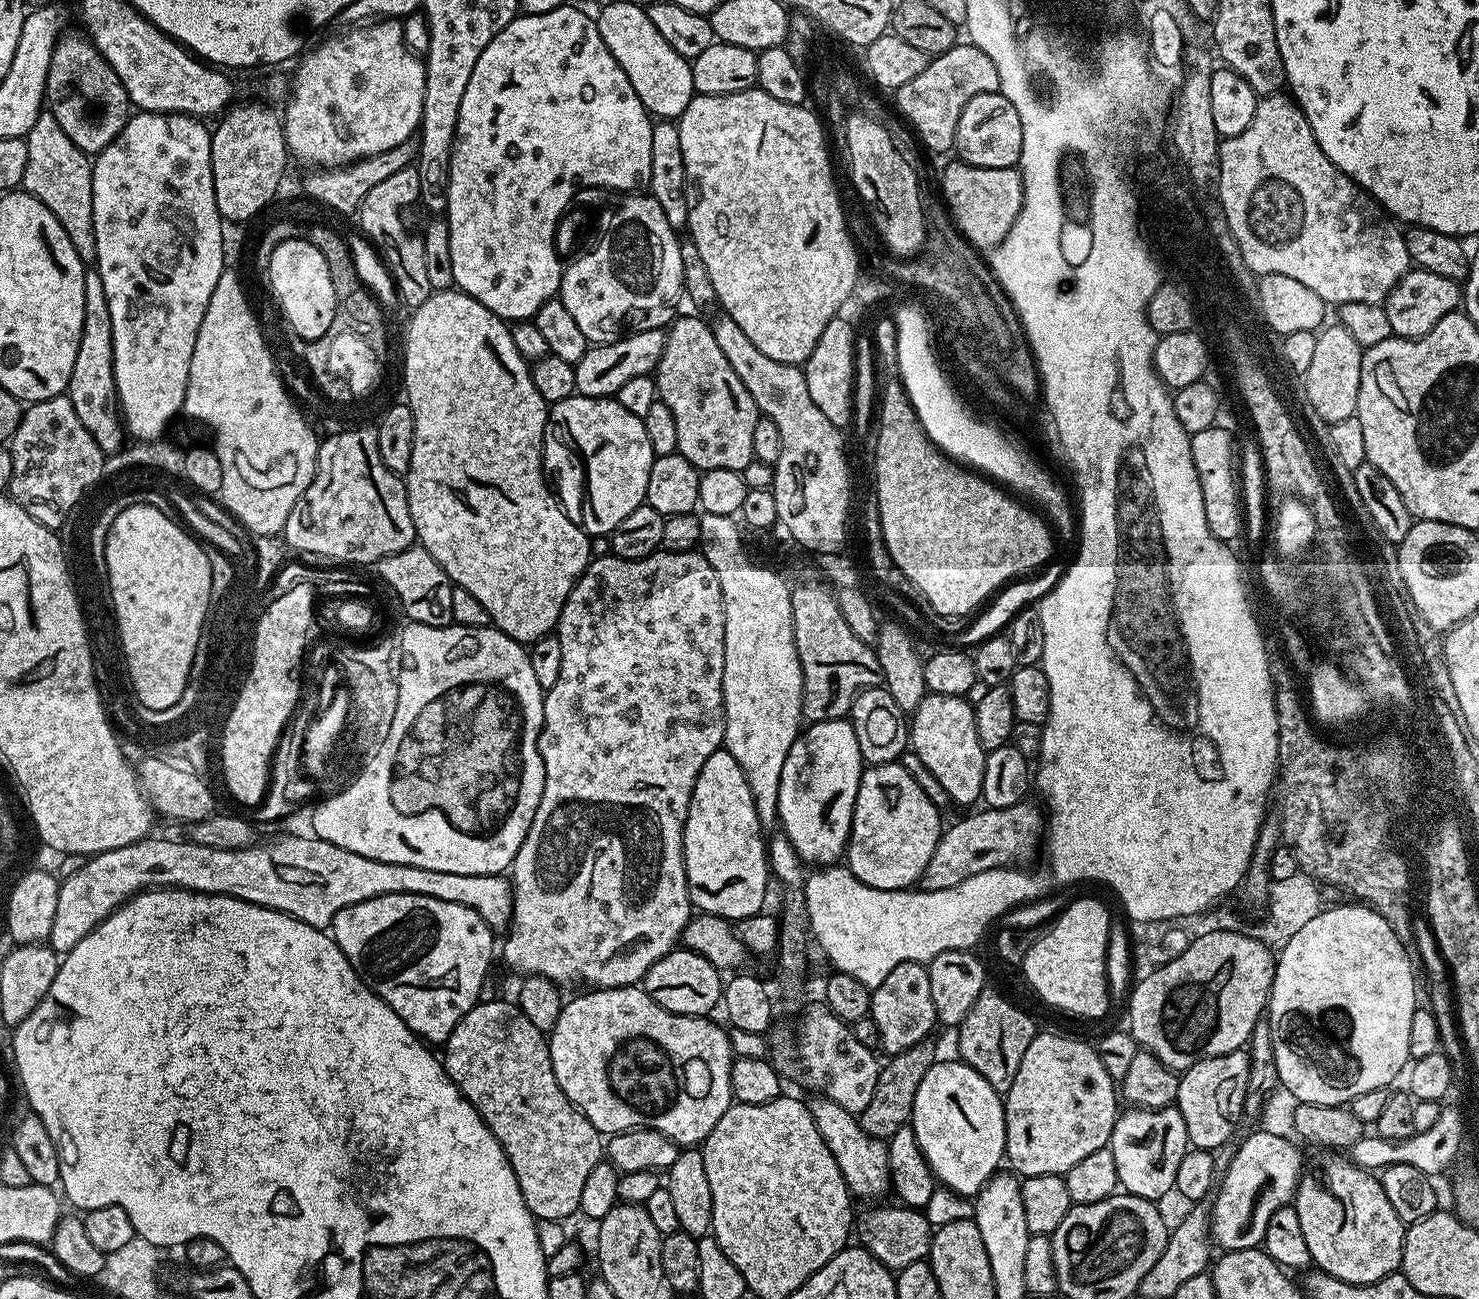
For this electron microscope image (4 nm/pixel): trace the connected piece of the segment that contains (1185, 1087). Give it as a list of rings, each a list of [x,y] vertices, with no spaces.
[[[1244,1048],[1199,1060],[1194,1066],[1183,1069],[1175,1107],[1186,1122],[1188,1143],[1192,1148],[1217,1150],[1235,1134],[1240,1115],[1246,1112],[1249,1082],[1250,1058]]]

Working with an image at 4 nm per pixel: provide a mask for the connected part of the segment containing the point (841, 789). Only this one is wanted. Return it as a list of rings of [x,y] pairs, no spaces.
[[[847,719],[817,720],[809,723],[797,736],[794,746],[790,746],[790,754],[786,754],[786,766],[782,766],[782,782],[778,786],[778,822],[805,865],[832,866],[839,861],[836,860],[839,856],[841,859],[845,855],[861,771],[858,738]]]

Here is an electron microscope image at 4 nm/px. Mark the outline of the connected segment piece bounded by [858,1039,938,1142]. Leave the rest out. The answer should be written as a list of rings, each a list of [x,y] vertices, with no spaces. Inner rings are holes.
[[[927,1039],[918,1046],[910,1046],[910,1050],[902,1050],[891,1057],[880,1069],[878,1086],[874,1090],[874,1098],[870,1098],[870,1106],[858,1114],[862,1130],[874,1138],[887,1142],[899,1128],[905,1127],[912,1119],[914,1110],[914,1094],[918,1094],[918,1086],[922,1086],[922,1078],[926,1078],[926,1070],[938,1059],[933,1041]]]

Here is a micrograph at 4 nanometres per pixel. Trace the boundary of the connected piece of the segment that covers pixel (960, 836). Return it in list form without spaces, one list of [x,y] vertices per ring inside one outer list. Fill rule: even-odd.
[[[1028,803],[1005,808],[985,807],[984,812],[964,816],[949,828],[947,825],[941,831],[940,841],[938,846],[934,846],[934,854],[926,864],[926,870],[920,875],[919,887],[925,892],[950,890],[950,886],[958,886],[958,882],[966,882],[966,878],[974,878],[974,874],[1023,865],[1023,860],[1030,859],[1039,844],[1041,847],[1046,832],[1045,813]]]

